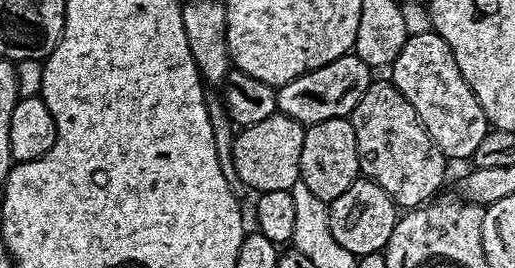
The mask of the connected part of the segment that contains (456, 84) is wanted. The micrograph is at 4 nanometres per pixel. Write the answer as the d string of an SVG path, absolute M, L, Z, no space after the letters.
M432 30L427 34L409 36L398 56L394 58L391 72L394 86L399 90L399 94L403 94L403 98L407 98L407 102L411 102L411 106L415 106L415 114L421 119L421 125L425 127L435 146L439 146L441 153L450 161L468 161L475 154L479 142L483 142L483 138L491 130L491 125L471 86L467 86L463 74L459 74L459 66L455 62L455 54L451 54L451 46L447 46L441 35Z

